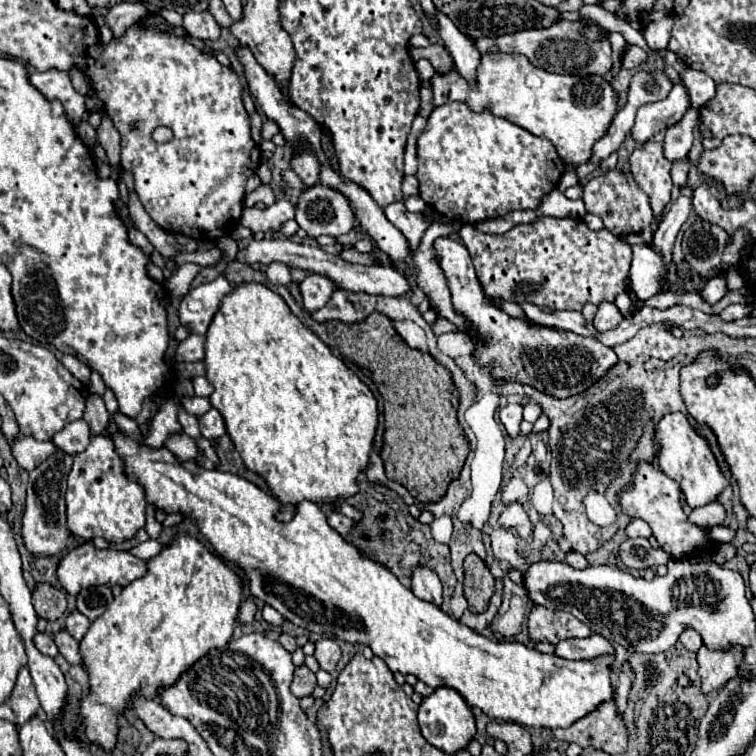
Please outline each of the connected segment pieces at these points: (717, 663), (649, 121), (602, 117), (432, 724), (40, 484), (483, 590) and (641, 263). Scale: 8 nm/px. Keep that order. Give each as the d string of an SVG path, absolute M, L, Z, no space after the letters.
M700 647L696 653L698 659L698 675L702 679L702 693L712 693L722 689L730 679L734 679L736 667L740 663L740 655L736 651L710 651L708 647Z
M674 85L664 101L640 105L636 111L636 123L630 131L636 143L646 143L654 133L676 125L690 107L690 99L684 85Z
M482 53L476 69L474 85L466 81L456 67L446 73L434 73L432 79L422 81L432 87L434 105L462 101L472 111L490 111L496 117L504 117L522 129L552 141L564 163L582 165L592 153L594 141L598 141L610 127L616 115L616 93L612 85L598 75L574 77L556 75L534 67L520 53Z
M452 687L434 689L432 695L422 699L422 703L418 707L418 725L420 725L422 735L426 737L426 741L432 743L434 747L446 751L448 755L454 755L456 751L464 749L476 733L476 723L474 723L474 715L472 715L470 705Z
M58 449L52 457L48 457L36 469L30 471L26 507L22 517L22 541L24 541L24 547L34 557L54 557L56 553L66 549L70 531L66 525L64 493L66 493L66 475L70 469L72 469L72 455Z
M478 555L464 559L464 593L472 613L484 613L494 593L494 577Z
M648 245L632 247L632 267L630 267L630 287L640 301L654 297L660 291L662 261Z

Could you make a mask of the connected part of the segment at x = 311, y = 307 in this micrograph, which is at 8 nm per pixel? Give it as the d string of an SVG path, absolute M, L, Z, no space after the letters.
M312 273L308 275L302 283L300 283L300 291L304 297L304 309L308 313L314 313L316 309L324 307L328 303L328 297L332 295L332 291L336 289L334 281L320 275L320 273Z

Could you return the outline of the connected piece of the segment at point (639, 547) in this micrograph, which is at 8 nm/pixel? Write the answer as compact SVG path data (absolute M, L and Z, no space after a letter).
M626 539L620 545L620 561L630 569L648 569L666 563L666 553L662 549L652 549L648 539Z

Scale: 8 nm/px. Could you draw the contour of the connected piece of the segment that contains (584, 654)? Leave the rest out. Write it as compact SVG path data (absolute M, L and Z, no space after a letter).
M590 635L586 639L566 639L556 645L554 655L564 657L564 659L594 659L600 655L610 655L614 649L612 645L600 637L600 635Z

